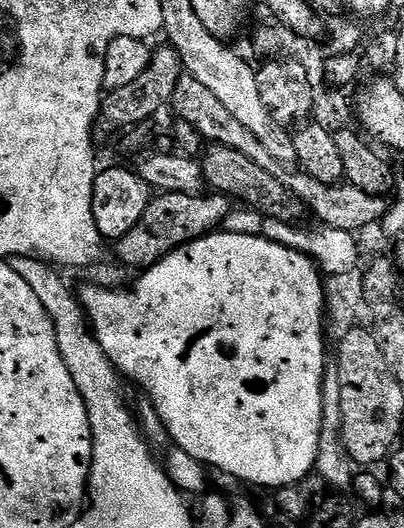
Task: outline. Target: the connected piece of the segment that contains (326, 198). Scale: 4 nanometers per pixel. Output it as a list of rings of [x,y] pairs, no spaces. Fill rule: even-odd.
[[[188,74],[181,75],[175,86],[171,108],[177,111],[175,114],[177,120],[191,122],[191,126],[195,126],[195,130],[199,130],[199,134],[209,144],[231,146],[235,150],[239,150],[239,154],[251,158],[251,162],[263,166],[263,170],[267,170],[267,174],[275,174],[275,178],[279,178],[283,182],[283,186],[287,186],[291,190],[291,194],[298,196],[310,213],[314,212],[318,216],[317,220],[322,225],[356,234],[363,230],[363,226],[383,220],[387,209],[386,197],[363,194],[363,190],[359,190],[348,182],[324,185],[323,182],[317,182],[315,178],[309,177],[302,170],[289,171],[286,165],[275,162],[275,158],[271,158],[271,154],[267,154],[267,150],[261,145],[259,138],[255,138],[255,134],[251,134],[251,130],[245,129],[224,108],[223,102],[219,102],[219,98],[215,98],[215,94],[211,94],[211,90],[207,90],[207,86],[203,86],[203,82],[199,82],[199,78]]]

